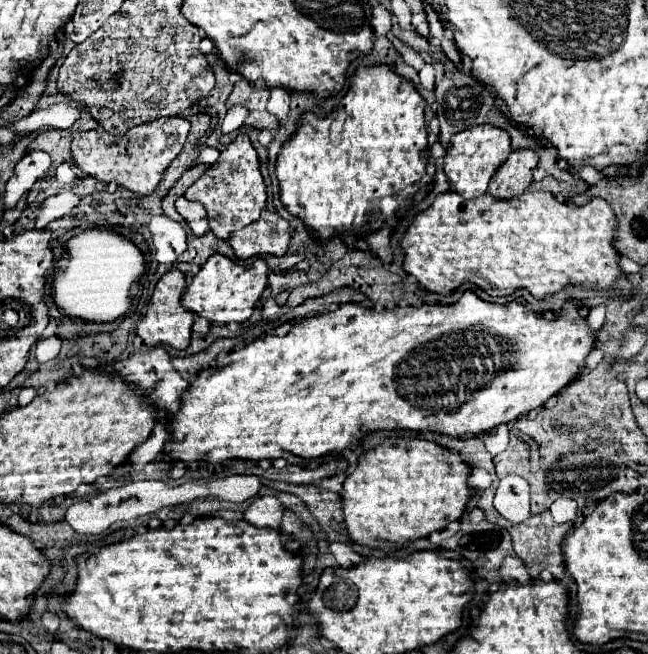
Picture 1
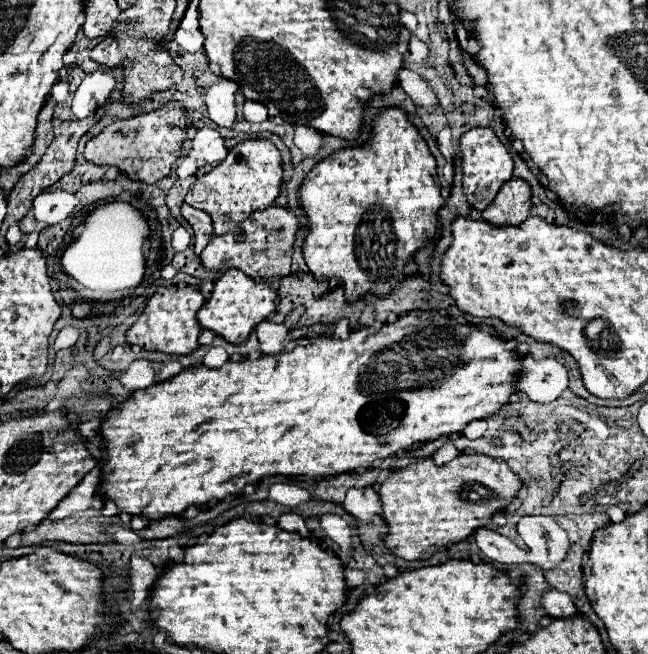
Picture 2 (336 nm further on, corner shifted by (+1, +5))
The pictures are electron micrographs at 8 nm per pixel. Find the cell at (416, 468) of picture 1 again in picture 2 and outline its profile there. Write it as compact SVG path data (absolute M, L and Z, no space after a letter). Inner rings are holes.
M460 454L450 464L436 466L432 458L412 462L402 470L394 470L380 486L378 494L382 498L382 516L388 524L388 534L384 538L388 550L404 560L424 560L442 550L448 544L456 544L476 532L476 528L488 526L490 518L504 512L506 506L518 496L522 480L508 468L506 462L498 462L482 454Z

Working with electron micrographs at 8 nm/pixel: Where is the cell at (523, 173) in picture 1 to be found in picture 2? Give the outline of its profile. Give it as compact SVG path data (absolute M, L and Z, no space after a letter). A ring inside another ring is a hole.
M508 180L494 202L482 212L482 218L492 226L520 226L530 216L530 186L524 180Z

